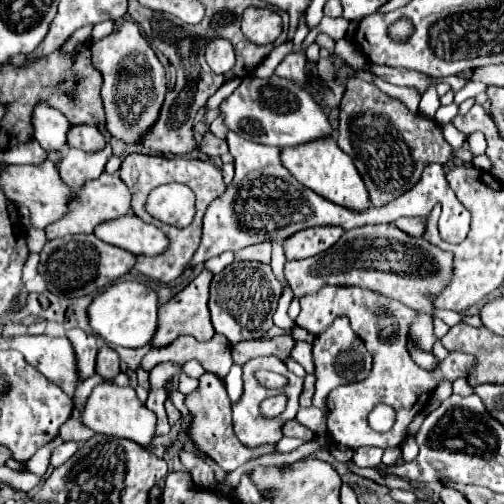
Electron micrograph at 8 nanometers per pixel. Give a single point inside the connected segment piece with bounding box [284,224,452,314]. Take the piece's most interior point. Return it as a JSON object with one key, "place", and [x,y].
{"place":[380,258]}

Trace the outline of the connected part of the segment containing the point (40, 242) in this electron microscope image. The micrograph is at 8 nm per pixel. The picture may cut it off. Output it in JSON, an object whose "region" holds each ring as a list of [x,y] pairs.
{"region":[[[30,229],[26,234],[26,243],[31,253],[40,253],[47,241],[44,230]]]}

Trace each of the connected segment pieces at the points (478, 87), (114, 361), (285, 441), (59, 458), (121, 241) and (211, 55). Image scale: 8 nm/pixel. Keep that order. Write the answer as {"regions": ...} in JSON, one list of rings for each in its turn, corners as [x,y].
{"regions":[[[[468,82],[460,92],[456,92],[456,102],[458,104],[462,104],[464,100],[466,100],[466,96],[468,98],[476,98],[480,92],[484,92],[486,90],[486,84],[482,84],[482,82]]],[[[102,346],[98,350],[98,358],[96,358],[96,374],[110,380],[118,372],[120,372],[120,360],[118,360],[116,350],[112,350],[110,346]]],[[[282,438],[278,442],[278,452],[292,452],[302,444],[306,444],[306,440],[302,440],[302,438]]],[[[64,442],[62,446],[58,446],[58,448],[52,452],[50,464],[52,464],[54,468],[60,466],[60,464],[64,464],[76,450],[78,450],[78,444],[74,444],[74,442]]],[[[128,212],[116,220],[108,220],[94,228],[94,236],[104,240],[106,244],[124,248],[132,254],[156,256],[166,250],[168,240],[162,230],[152,224],[146,224],[136,214]]],[[[210,38],[206,40],[206,54],[208,66],[216,74],[226,74],[234,66],[234,46],[226,38]]]]}

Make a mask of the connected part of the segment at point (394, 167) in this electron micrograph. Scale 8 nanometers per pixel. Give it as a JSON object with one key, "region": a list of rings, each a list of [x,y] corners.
{"region":[[[350,78],[340,102],[338,116],[338,148],[344,150],[356,164],[366,182],[372,206],[388,204],[408,192],[428,164],[444,164],[452,156],[452,148],[442,138],[442,130],[434,120],[420,120],[406,106],[376,86],[360,78]]]}

